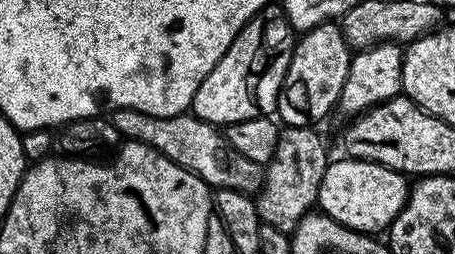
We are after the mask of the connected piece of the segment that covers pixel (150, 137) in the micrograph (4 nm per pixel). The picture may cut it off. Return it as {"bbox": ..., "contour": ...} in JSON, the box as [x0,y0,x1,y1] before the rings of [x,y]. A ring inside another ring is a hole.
{"bbox":[110,108,266,195],"contour":[[[122,108],[111,111],[110,121],[121,139],[141,142],[154,148],[171,162],[177,162],[179,166],[185,166],[197,174],[209,187],[241,190],[244,194],[255,195],[266,181],[266,170],[261,163],[246,160],[246,156],[229,147],[227,137],[217,127],[211,122],[203,122],[191,112],[163,118],[138,112],[134,108]]]}

